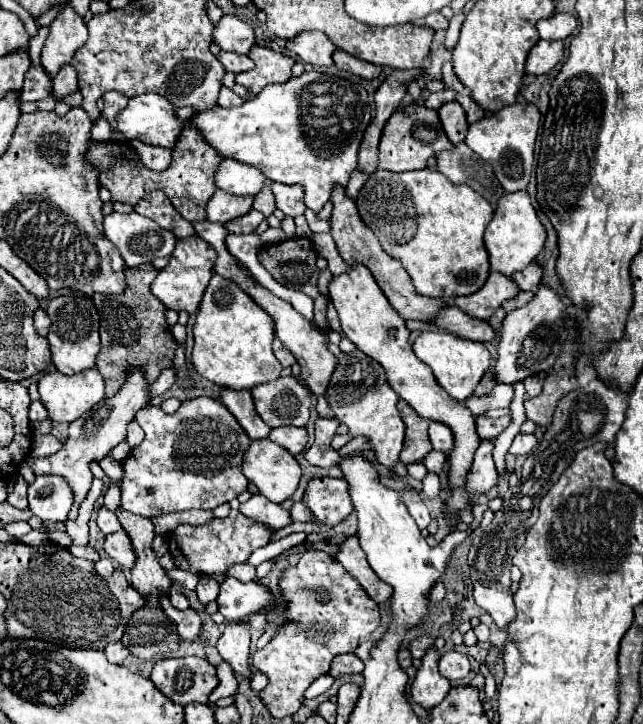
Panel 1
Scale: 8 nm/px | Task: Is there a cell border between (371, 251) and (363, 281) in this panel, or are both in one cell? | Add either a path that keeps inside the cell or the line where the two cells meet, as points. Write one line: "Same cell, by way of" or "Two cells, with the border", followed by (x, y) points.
Two cells, with the border (349, 266), (366, 266), (370, 273), (372, 273), (376, 283), (382, 288), (387, 300), (390, 301), (390, 305), (405, 320)

